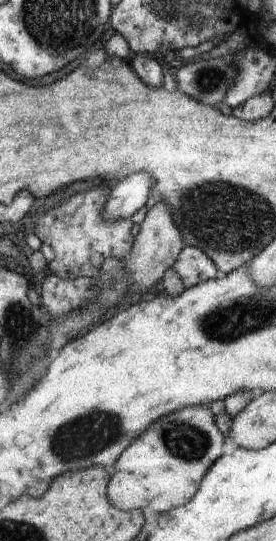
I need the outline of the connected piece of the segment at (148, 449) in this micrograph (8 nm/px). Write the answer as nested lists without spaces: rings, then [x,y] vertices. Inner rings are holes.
[[[207,404],[162,417],[134,439],[114,463],[106,487],[109,501],[124,512],[149,507],[161,513],[189,503],[209,468],[224,455],[225,440]]]

